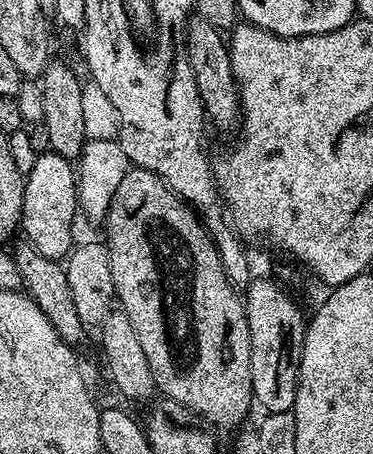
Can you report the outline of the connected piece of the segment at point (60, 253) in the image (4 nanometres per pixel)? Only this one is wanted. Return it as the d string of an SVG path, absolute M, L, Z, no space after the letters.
M52 149L38 154L35 165L31 165L31 173L24 176L20 230L23 235L25 231L24 238L35 250L43 253L43 257L64 260L75 246L73 218L79 215L77 177L74 164L62 155L56 155Z

